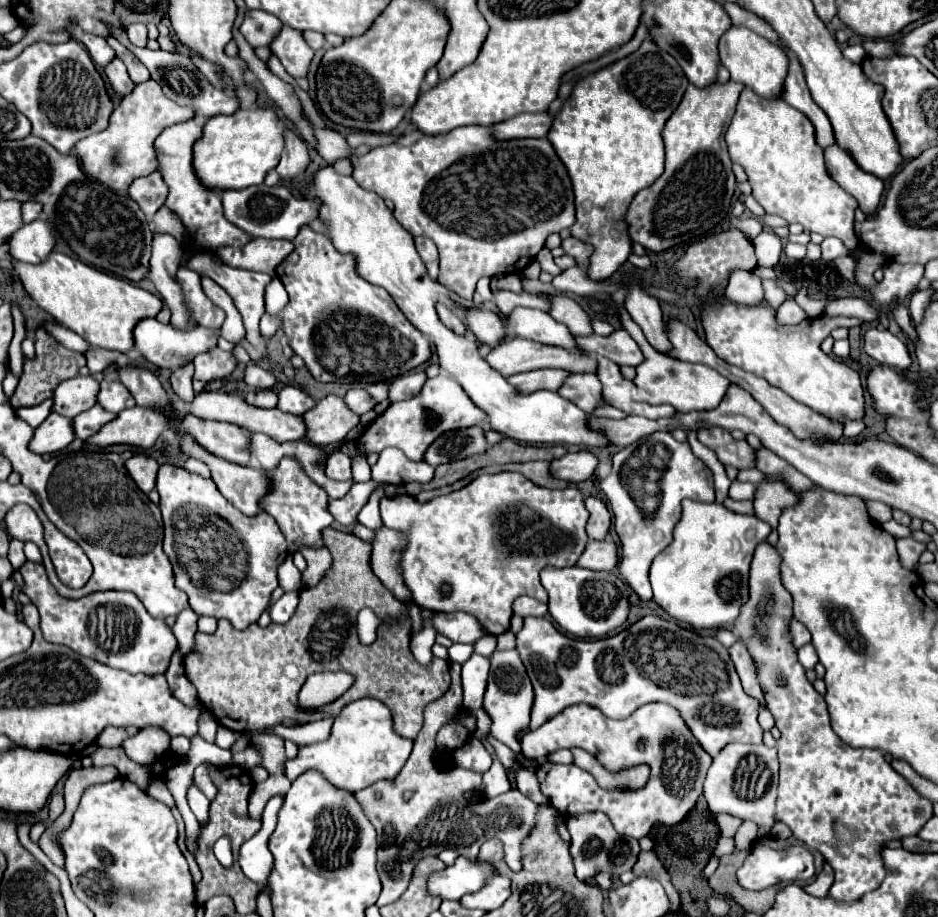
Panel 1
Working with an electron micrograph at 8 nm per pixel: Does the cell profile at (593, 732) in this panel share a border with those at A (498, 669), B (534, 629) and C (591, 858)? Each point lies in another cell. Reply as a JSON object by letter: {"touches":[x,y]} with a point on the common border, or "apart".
{"A":{"touches":[519,740]},"B":{"touches":[631,714]},"C":{"touches":[610,822]}}

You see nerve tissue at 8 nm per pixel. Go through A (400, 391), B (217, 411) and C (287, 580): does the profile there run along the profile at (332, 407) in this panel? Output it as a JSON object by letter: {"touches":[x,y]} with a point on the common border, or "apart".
{"A":"apart","B":{"touches":[303,427]},"C":"apart"}

